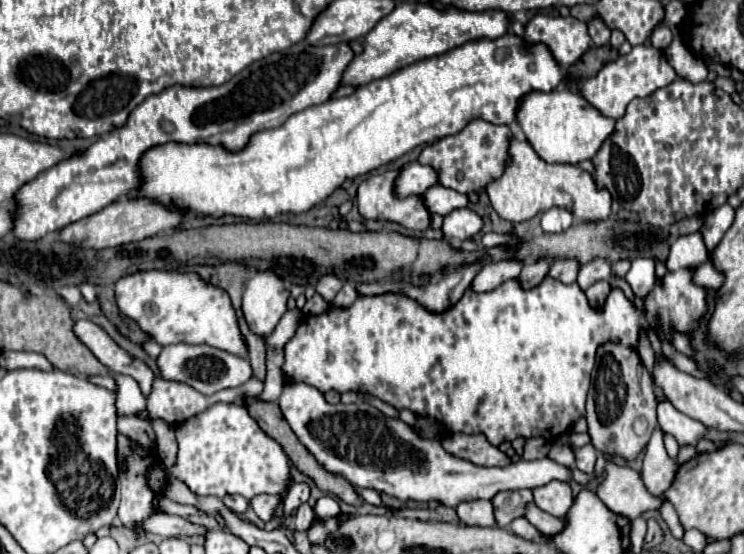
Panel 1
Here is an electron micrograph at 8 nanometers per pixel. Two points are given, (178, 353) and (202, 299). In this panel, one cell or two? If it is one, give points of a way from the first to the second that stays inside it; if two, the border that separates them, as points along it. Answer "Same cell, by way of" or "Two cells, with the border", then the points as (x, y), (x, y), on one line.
Two cells, with the border (164, 347), (180, 343), (208, 344), (209, 346), (220, 348), (225, 352), (230, 352), (231, 354), (238, 356), (239, 358), (247, 359)

